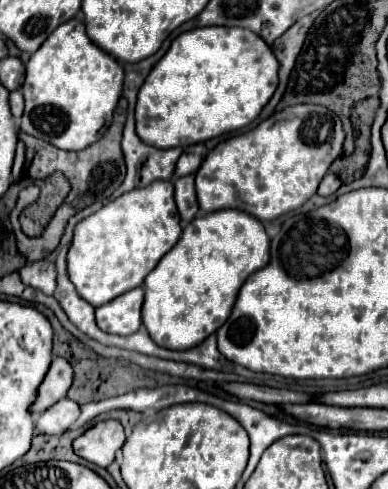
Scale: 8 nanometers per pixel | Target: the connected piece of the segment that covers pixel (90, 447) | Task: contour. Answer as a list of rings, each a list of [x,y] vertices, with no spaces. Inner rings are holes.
[[[115,419],[101,421],[87,429],[81,437],[73,441],[73,449],[79,457],[99,467],[107,467],[113,463],[117,449],[125,443],[123,425]]]

